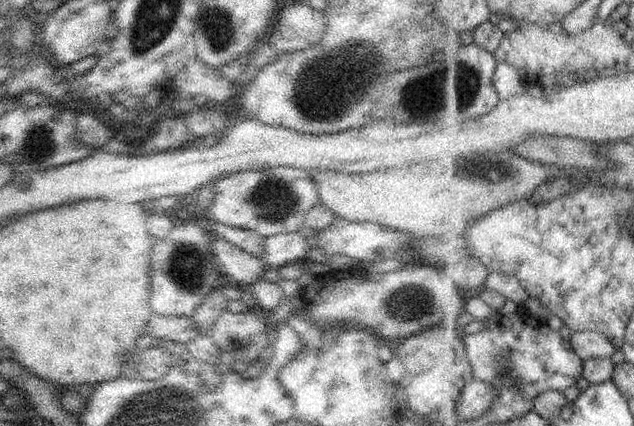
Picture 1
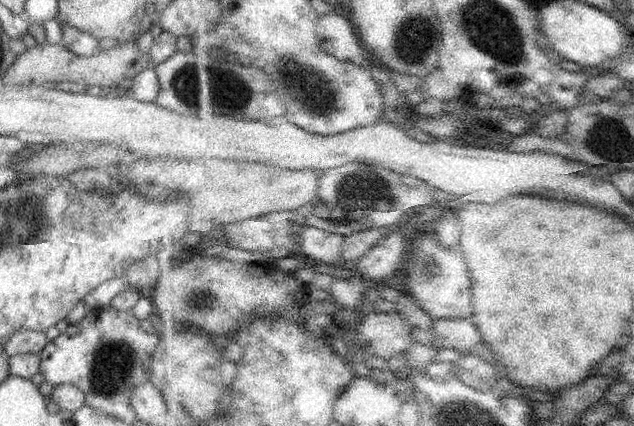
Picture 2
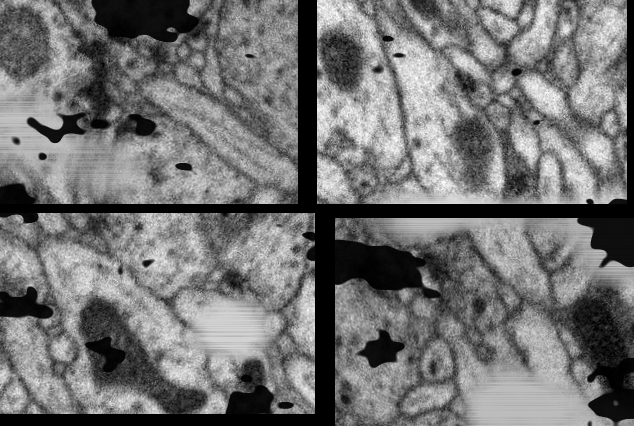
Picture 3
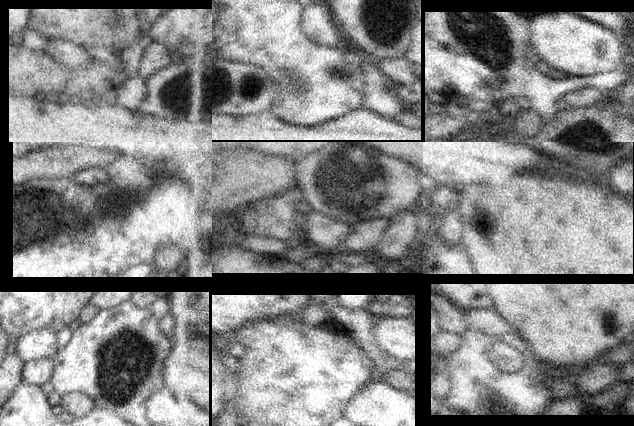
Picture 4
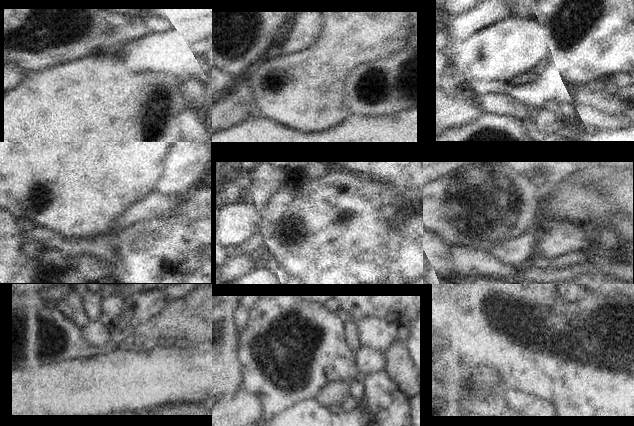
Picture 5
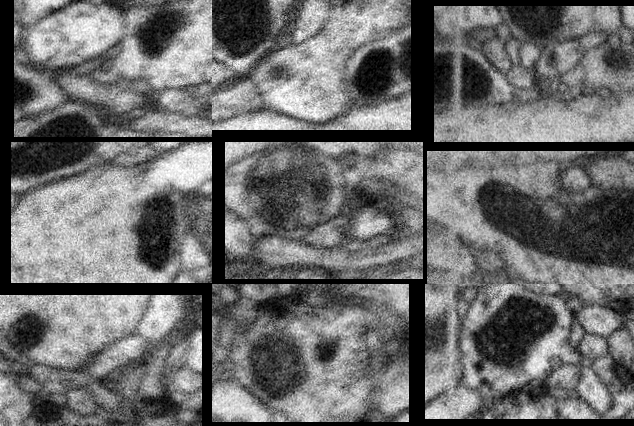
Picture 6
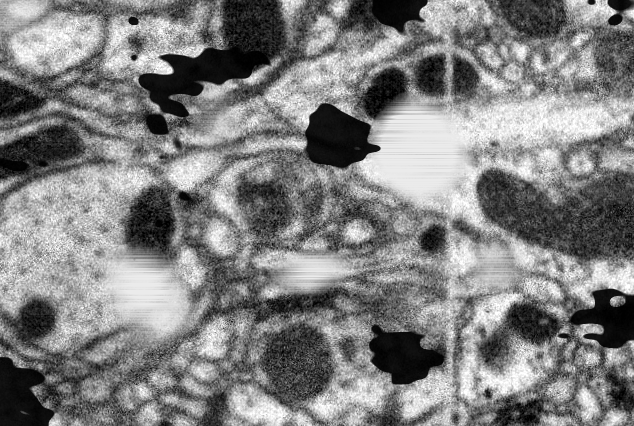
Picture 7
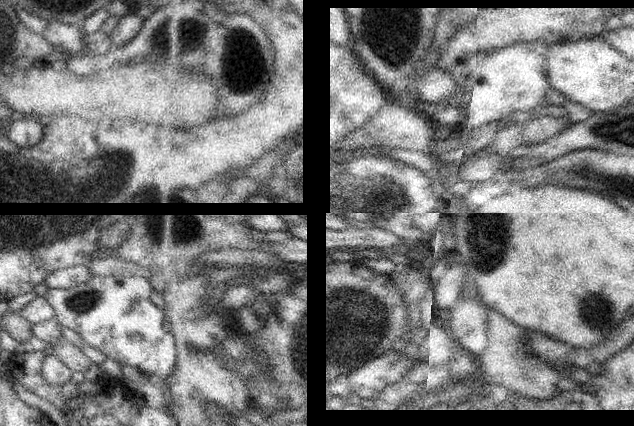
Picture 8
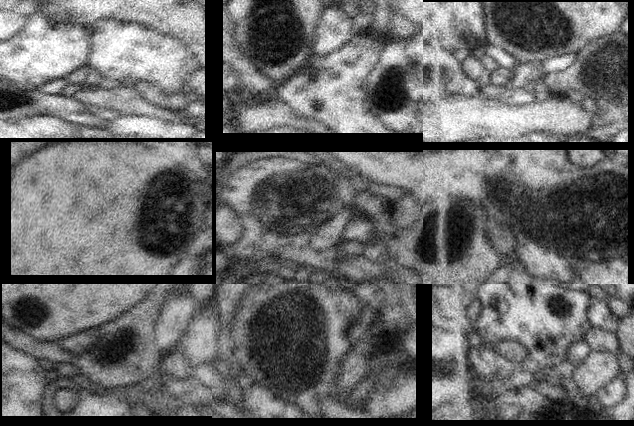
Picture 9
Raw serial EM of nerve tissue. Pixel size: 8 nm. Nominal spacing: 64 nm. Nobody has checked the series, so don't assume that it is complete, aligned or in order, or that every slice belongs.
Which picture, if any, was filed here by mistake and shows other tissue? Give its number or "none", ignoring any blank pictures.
3

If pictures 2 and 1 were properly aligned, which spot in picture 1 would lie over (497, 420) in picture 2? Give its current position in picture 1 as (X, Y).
(126, 412)

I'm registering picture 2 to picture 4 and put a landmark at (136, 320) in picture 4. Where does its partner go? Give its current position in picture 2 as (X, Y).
(122, 319)

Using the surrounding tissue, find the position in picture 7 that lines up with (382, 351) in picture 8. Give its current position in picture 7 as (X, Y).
(260, 384)

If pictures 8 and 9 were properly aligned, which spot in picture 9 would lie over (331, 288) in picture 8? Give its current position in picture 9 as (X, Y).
(312, 299)

